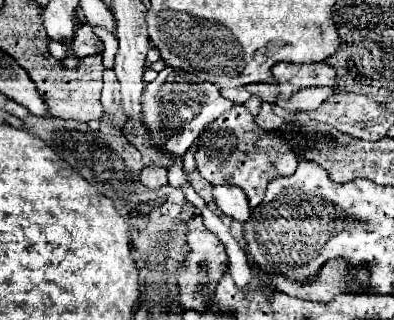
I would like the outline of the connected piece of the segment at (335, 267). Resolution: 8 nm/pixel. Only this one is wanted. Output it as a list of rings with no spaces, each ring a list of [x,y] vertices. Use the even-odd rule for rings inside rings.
[[[335,257],[329,259],[313,279],[299,283],[293,279],[287,279],[281,273],[263,273],[263,269],[259,269],[259,265],[251,265],[253,273],[257,279],[263,279],[267,283],[273,283],[275,289],[297,297],[297,299],[309,299],[309,301],[319,301],[319,303],[329,303],[331,297],[337,297],[341,293],[347,293],[349,287],[347,283],[343,283],[343,277],[355,277],[359,279],[363,285],[369,283],[371,271],[365,265],[359,267],[351,267],[347,265],[345,257]]]

